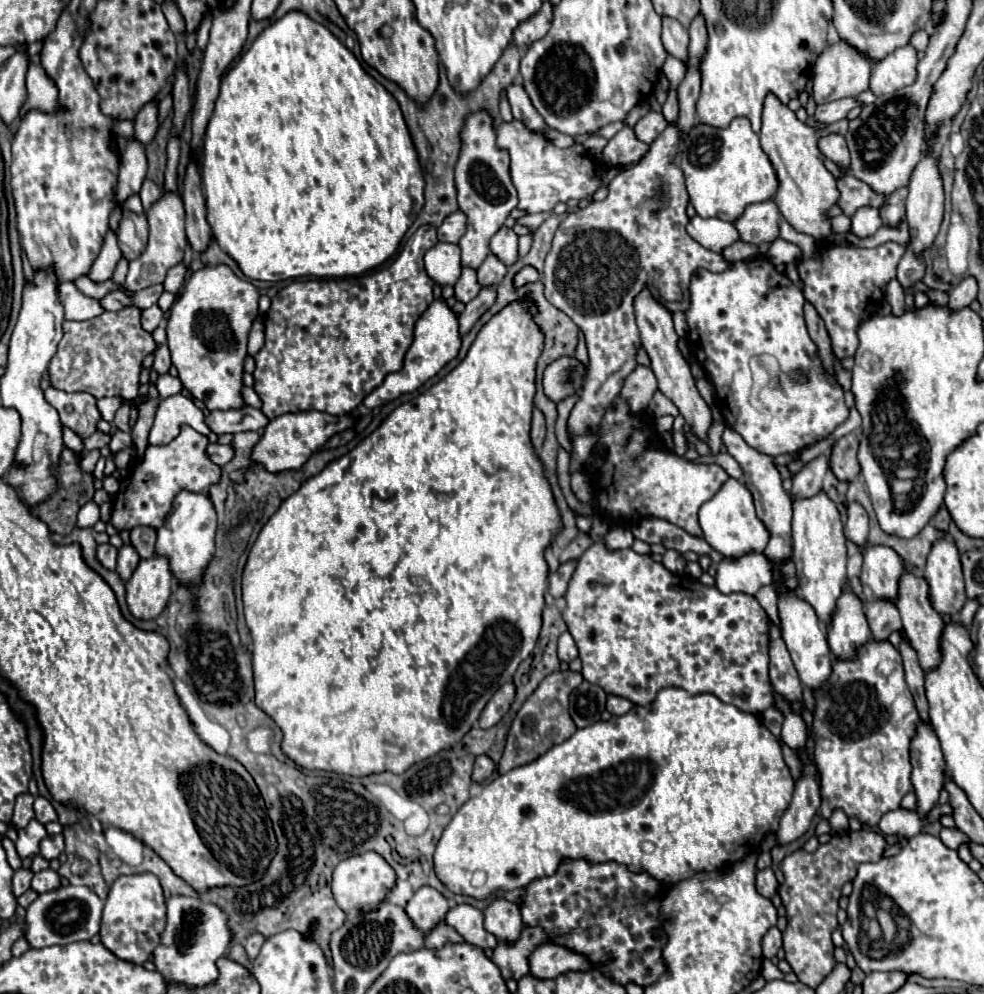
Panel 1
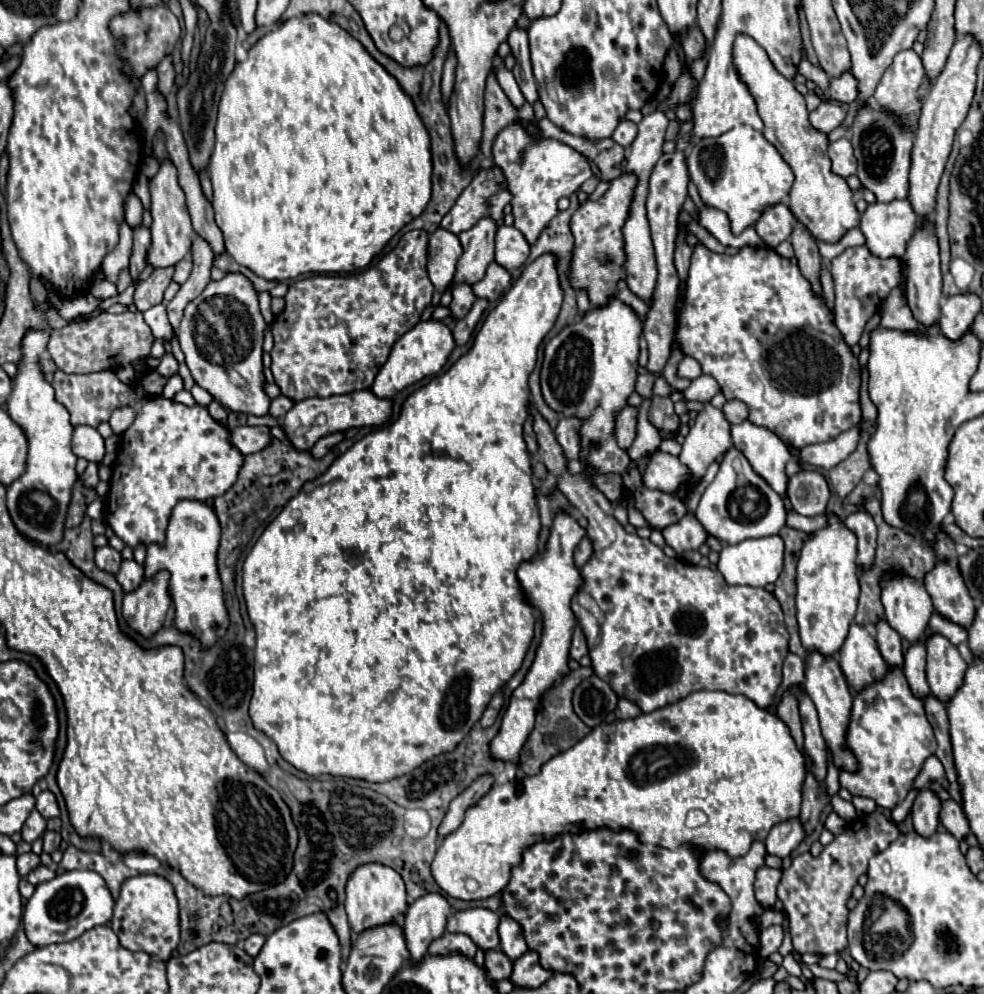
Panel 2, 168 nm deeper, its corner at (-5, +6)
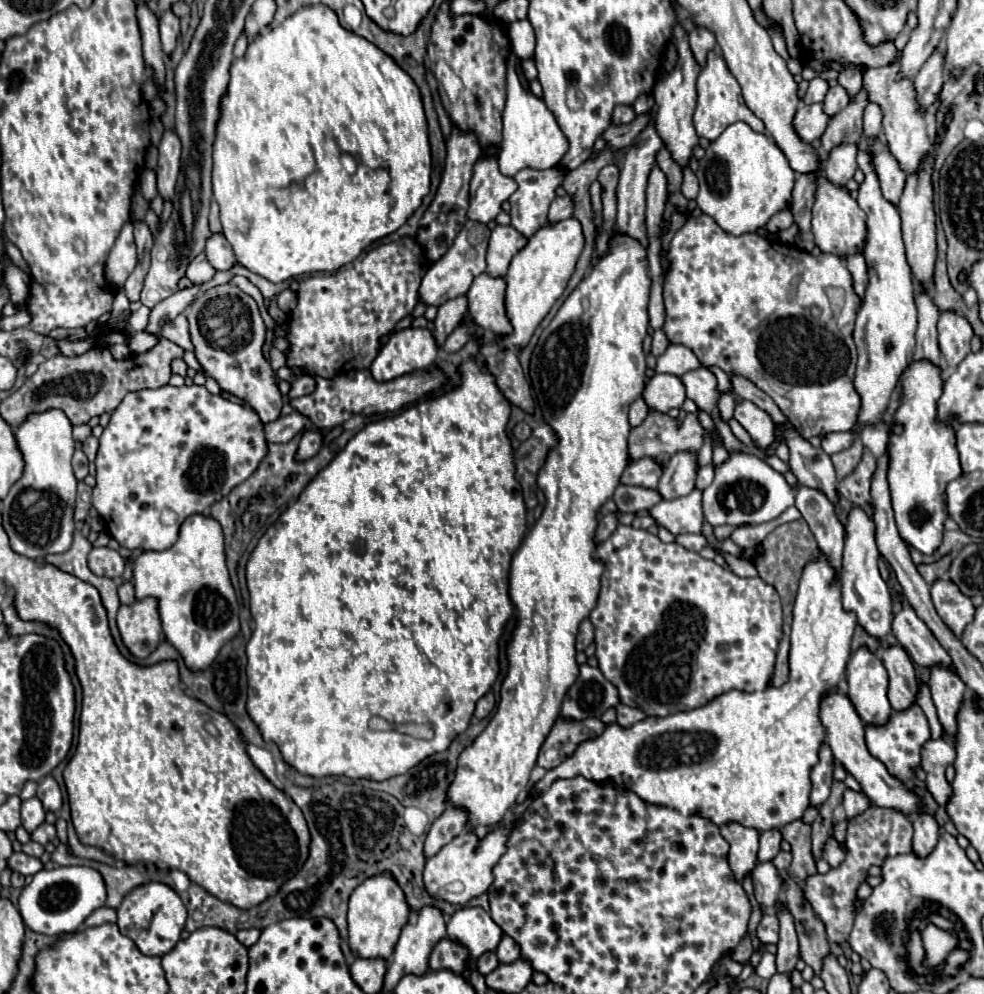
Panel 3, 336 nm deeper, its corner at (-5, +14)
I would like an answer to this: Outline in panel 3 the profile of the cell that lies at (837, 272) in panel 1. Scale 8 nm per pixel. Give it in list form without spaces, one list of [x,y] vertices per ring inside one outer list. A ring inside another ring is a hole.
[[[852,253],[852,255],[846,255],[842,257],[850,275],[852,275],[852,281],[854,281],[854,293],[862,299],[864,297],[864,291],[866,291],[866,281],[868,281],[868,265],[866,265],[866,259],[862,253]]]

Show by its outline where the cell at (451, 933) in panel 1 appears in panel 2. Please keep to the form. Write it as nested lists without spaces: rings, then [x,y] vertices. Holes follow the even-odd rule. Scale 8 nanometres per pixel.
[[[444,933],[440,939],[432,941],[428,947],[428,955],[450,955],[450,953],[462,953],[464,957],[472,959],[476,953],[476,945],[470,937],[460,933]]]

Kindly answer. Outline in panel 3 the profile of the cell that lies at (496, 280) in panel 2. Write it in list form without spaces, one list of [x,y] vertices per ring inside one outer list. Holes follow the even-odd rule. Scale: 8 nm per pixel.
[[[482,273],[474,279],[466,293],[470,317],[494,335],[506,335],[512,331],[504,311],[504,289],[504,277],[490,277],[488,273]]]

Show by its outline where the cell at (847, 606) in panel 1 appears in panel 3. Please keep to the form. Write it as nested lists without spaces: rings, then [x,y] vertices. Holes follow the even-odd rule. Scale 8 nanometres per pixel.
[[[860,647],[850,655],[846,667],[848,697],[856,707],[864,723],[880,725],[888,721],[892,707],[888,703],[888,673],[882,661],[870,653],[868,647]]]

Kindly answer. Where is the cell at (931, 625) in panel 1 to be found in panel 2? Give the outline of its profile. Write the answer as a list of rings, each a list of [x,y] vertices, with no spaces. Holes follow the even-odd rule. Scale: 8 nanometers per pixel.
[[[942,635],[928,637],[926,649],[928,649],[926,675],[930,691],[938,701],[946,703],[960,689],[962,677],[966,673],[966,663],[962,661],[958,649]]]

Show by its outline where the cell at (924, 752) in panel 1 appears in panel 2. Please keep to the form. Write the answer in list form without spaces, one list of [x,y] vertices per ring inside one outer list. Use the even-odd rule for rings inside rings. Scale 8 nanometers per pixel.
[[[924,787],[914,805],[912,805],[912,823],[914,823],[914,831],[922,837],[932,837],[936,833],[938,827],[938,809],[940,799],[936,797],[934,791],[930,791],[928,787]]]

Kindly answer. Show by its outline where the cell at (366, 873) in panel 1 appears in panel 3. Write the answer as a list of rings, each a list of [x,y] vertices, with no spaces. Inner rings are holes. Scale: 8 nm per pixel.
[[[390,871],[368,877],[366,881],[362,881],[362,885],[354,889],[348,903],[348,931],[352,951],[356,951],[358,957],[390,959],[402,927],[404,923],[408,923],[408,915],[410,907],[406,903],[402,887],[398,885],[398,881],[394,881],[394,875]]]

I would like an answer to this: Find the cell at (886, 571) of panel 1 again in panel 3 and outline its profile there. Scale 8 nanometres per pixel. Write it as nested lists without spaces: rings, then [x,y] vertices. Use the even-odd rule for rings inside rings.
[[[902,601],[900,611],[894,613],[892,633],[918,665],[932,667],[940,663],[952,667],[952,661],[944,647],[936,641],[936,637],[930,633],[926,623],[914,613],[914,609],[910,609],[908,601]]]

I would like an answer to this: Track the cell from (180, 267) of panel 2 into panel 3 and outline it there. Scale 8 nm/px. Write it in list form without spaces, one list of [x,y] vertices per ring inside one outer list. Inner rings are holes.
[[[204,253],[194,257],[194,261],[190,261],[190,265],[186,269],[186,277],[192,283],[206,283],[206,281],[212,279],[212,275],[214,275],[214,267],[206,261]]]

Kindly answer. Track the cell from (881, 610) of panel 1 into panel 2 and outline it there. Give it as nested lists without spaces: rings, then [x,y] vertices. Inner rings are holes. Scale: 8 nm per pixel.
[[[880,621],[876,625],[876,643],[878,643],[880,655],[884,657],[886,665],[902,669],[902,665],[904,665],[902,639],[898,637],[898,633],[894,633],[894,629],[890,629],[890,625],[886,621]]]

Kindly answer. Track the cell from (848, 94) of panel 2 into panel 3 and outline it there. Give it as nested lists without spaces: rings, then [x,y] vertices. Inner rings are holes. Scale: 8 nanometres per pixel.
[[[836,85],[836,87],[830,87],[828,93],[826,93],[826,99],[824,99],[824,111],[832,117],[836,115],[842,107],[846,107],[850,101],[850,95],[846,93],[846,89],[842,85]]]

